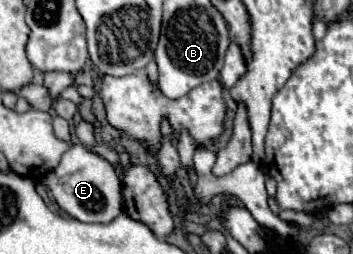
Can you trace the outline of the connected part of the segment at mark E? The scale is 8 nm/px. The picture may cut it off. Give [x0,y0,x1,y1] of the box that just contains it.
[42,144,122,224]

